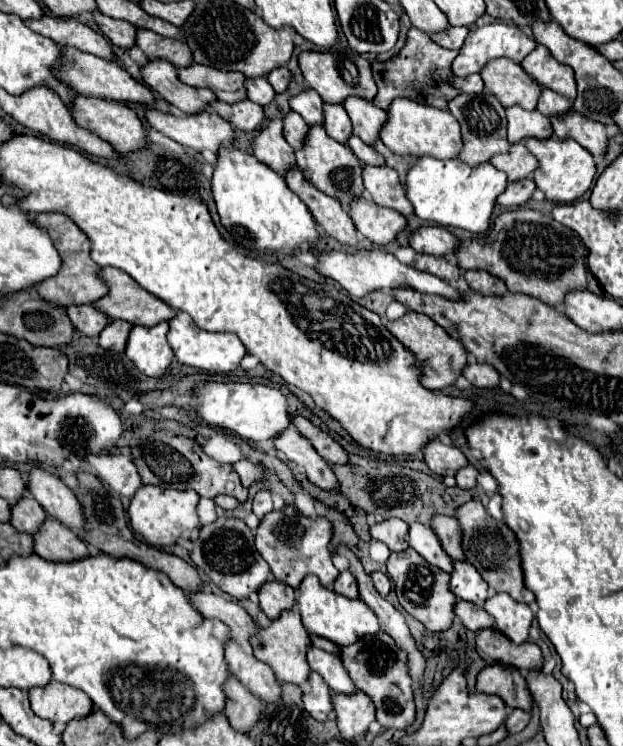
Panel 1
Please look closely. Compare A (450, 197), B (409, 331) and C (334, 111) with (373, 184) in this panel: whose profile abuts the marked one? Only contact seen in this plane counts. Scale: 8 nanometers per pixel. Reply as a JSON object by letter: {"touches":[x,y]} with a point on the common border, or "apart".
{"A":{"touches":[409,199]},"B":"apart","C":"apart"}

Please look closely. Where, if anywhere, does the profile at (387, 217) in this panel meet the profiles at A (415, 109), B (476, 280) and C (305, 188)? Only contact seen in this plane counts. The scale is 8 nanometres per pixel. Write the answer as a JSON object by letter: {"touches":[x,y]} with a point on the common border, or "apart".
{"A":"apart","B":"apart","C":{"touches":[354,223]}}

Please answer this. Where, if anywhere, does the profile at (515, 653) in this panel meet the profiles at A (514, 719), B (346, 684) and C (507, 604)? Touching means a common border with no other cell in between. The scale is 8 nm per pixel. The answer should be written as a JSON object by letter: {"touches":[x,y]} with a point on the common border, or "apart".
{"A":"apart","B":"apart","C":{"touches":[509,638]}}

